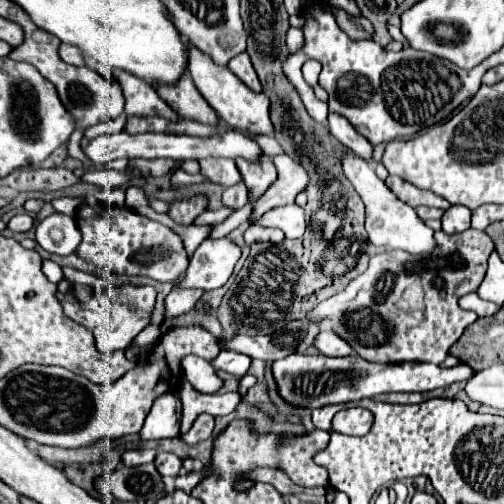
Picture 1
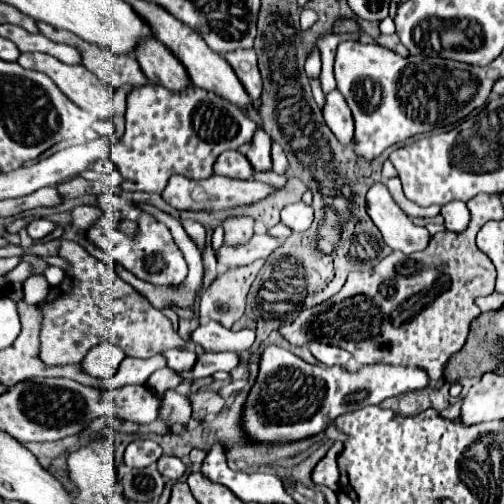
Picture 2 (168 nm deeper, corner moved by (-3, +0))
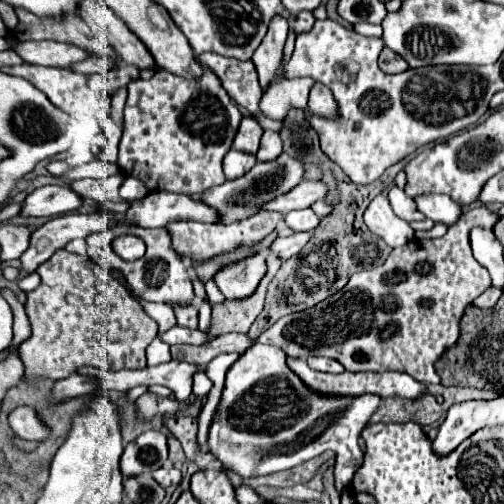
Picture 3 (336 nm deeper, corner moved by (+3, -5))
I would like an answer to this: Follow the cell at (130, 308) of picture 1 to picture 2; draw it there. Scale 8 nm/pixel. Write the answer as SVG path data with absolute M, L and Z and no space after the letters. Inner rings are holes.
M100 343L82 359L82 369L96 379L112 379L126 355L112 343Z

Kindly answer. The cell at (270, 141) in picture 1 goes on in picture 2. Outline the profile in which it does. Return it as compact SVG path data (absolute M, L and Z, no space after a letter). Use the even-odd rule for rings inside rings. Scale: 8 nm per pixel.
M144 85L144 89L134 89L126 97L126 133L120 145L110 149L110 159L124 175L124 191L146 191L146 193L162 193L168 179L172 175L184 175L188 179L204 179L214 175L216 157L222 151L238 149L240 145L248 143L254 135L258 125L236 105L216 97L216 93L188 85L186 91L170 91L162 85Z

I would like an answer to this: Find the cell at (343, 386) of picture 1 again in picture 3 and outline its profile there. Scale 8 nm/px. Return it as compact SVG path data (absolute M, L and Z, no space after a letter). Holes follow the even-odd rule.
M254 344L232 364L232 368L226 374L226 386L222 392L220 406L210 426L210 438L208 438L210 454L218 462L222 462L226 472L236 472L242 478L250 478L258 474L270 474L270 472L294 468L298 464L304 464L312 456L322 454L324 450L332 450L336 452L334 476L336 476L338 488L342 490L346 484L350 484L352 474L358 468L358 462L362 460L358 434L362 426L370 420L370 416L378 410L378 404L382 402L382 398L376 394L336 396L336 394L322 394L322 392L310 390L290 370L286 360L288 356L280 348L268 346L268 344Z

